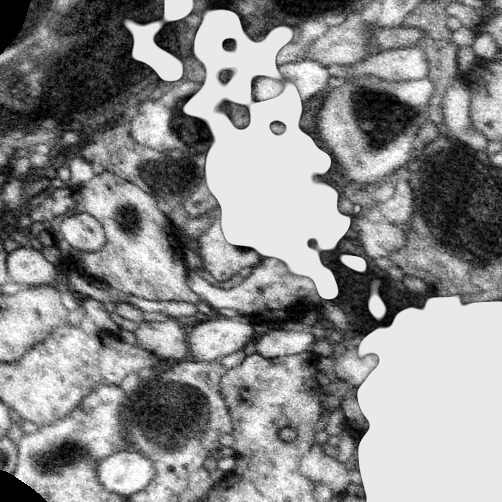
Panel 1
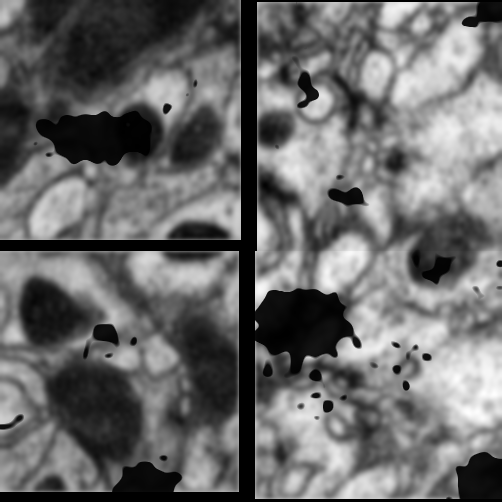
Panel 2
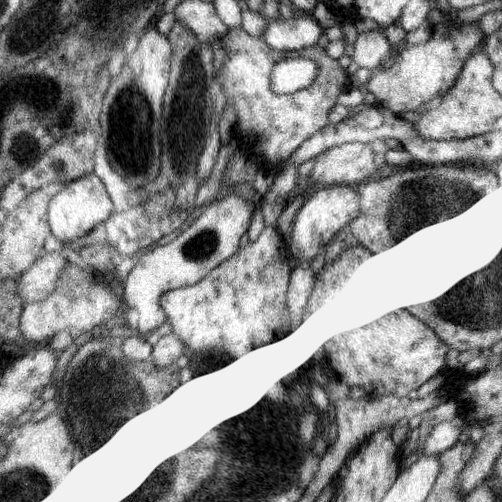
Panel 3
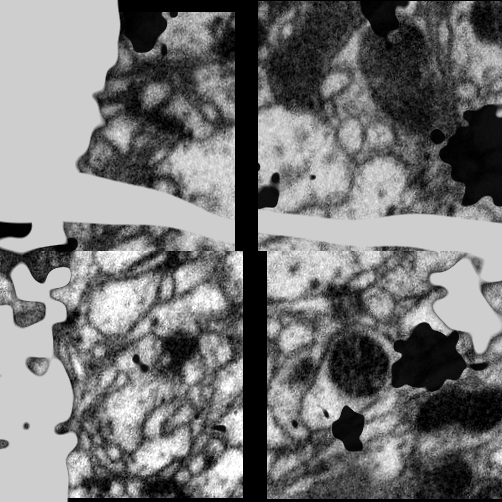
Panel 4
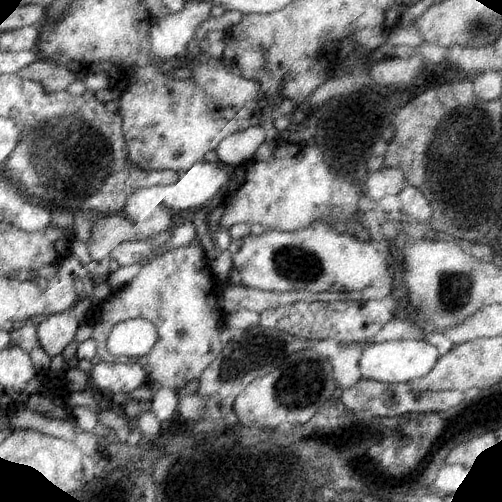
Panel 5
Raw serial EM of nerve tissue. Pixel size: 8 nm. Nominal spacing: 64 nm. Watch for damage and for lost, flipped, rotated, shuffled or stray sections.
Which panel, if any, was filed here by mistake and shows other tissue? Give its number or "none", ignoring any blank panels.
none

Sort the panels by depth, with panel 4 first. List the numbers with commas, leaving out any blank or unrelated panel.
4, 3, 5, 1, 2

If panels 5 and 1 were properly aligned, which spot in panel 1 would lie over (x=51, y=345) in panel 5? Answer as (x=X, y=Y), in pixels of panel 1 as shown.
(x=12, y=259)

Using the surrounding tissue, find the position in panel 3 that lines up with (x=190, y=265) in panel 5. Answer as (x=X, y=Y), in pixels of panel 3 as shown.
(x=277, y=157)

